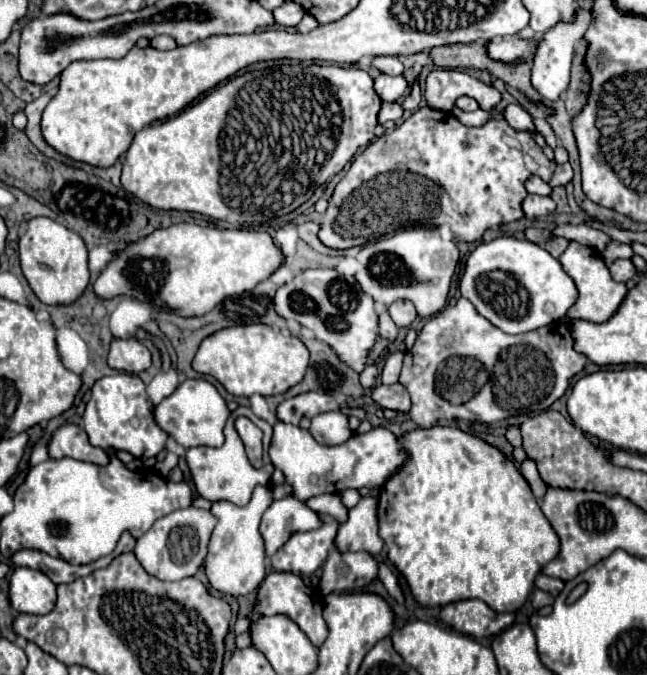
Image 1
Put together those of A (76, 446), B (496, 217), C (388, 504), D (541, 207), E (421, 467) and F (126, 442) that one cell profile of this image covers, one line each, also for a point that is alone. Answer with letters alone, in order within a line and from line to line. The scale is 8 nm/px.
A
B
C E
D
F

